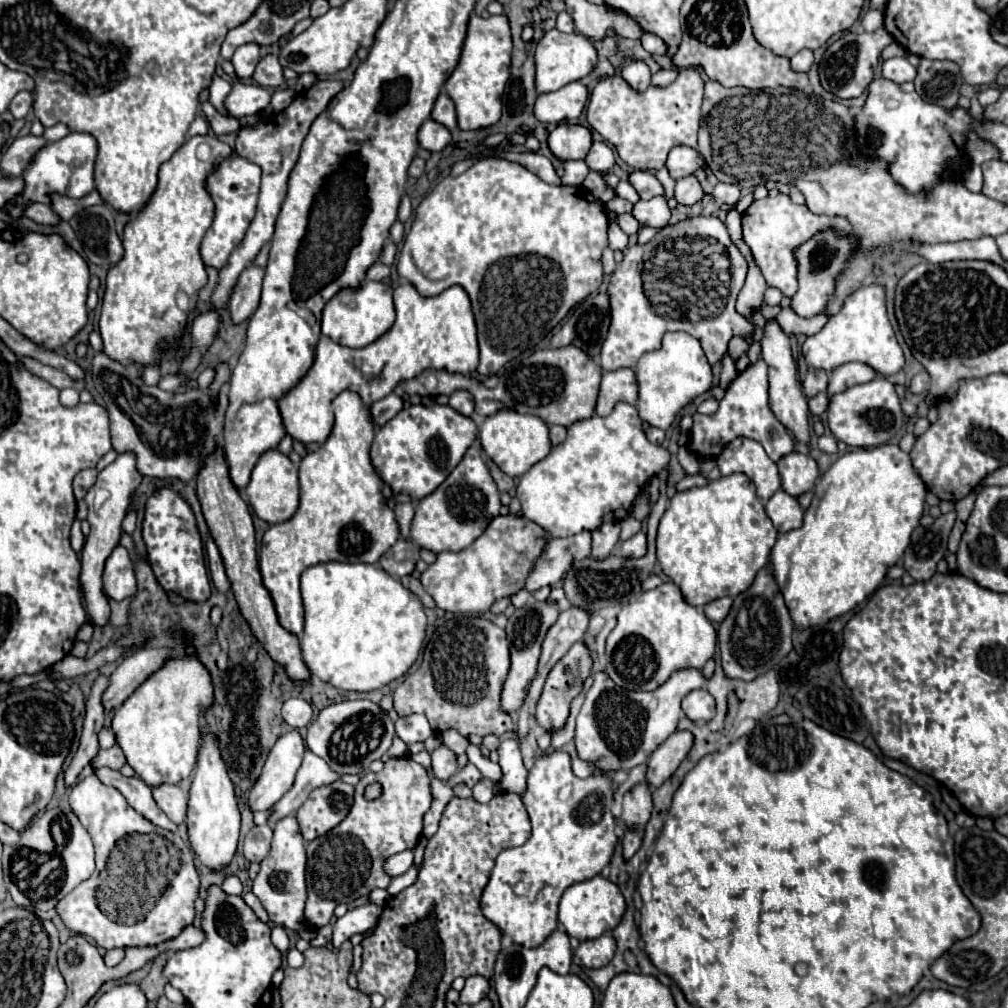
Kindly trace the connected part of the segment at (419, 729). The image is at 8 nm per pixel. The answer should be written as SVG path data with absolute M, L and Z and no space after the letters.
M425 715L399 717L395 721L395 731L397 731L397 737L401 737L407 745L425 741L429 735L433 735L433 729L429 727L429 721L425 719Z

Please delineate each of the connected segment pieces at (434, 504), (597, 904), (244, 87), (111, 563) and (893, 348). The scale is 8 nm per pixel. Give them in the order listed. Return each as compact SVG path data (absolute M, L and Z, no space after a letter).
M473 445L451 475L433 493L417 501L409 537L421 549L429 549L433 553L461 551L485 531L489 521L499 515L499 509L501 501L495 481L481 457L481 451Z
M595 875L593 879L575 883L573 887L569 887L563 893L561 903L559 903L561 927L565 929L565 933L569 937L575 937L579 941L595 939L595 937L601 937L603 933L615 929L617 923L621 921L623 913L625 913L625 899L623 899L619 887L601 875Z
M221 59L221 65L223 71L233 79L231 93L225 97L225 111L233 117L245 117L245 115L255 115L265 111L271 101L271 93L253 83L241 83L229 61Z
M117 545L105 561L103 589L113 601L123 601L125 597L133 597L137 593L133 563L127 549L121 545Z
M871 283L853 291L845 299L841 311L837 315L831 315L819 333L807 337L807 341L803 343L803 355L811 367L825 371L833 371L835 367L849 361L859 361L871 365L881 375L897 373L903 367L905 359L887 315L885 287Z

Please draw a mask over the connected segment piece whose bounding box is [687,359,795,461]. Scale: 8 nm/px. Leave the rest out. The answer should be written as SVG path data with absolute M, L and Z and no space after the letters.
M763 359L749 365L745 371L737 375L735 381L731 381L731 385L725 389L725 397L719 401L719 409L713 415L699 415L699 413L693 415L693 427L687 441L687 449L697 457L715 459L721 453L723 445L733 441L735 437L749 437L759 441L773 461L779 461L783 455L795 449L795 441L791 433L785 429L785 425L781 425L775 419L775 415L769 409L767 367Z

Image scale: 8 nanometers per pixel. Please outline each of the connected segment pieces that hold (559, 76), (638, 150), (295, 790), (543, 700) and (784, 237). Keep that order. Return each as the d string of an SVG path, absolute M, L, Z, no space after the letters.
M551 29L543 35L543 39L537 43L535 49L535 89L539 93L551 93L561 89L563 85L571 81L579 81L593 73L597 65L597 51L593 43L579 35L579 33L561 33L557 29Z
M681 69L679 77L667 87L649 85L645 91L633 91L623 77L601 79L589 96L586 117L591 128L607 143L615 145L619 157L641 171L659 171L665 167L667 153L675 145L697 147L697 129L701 125L703 79L697 69Z
M305 751L305 757L303 757L303 765L301 769L297 771L297 777L295 777L295 783L293 787L283 795L283 799L279 803L273 805L273 815L271 815L271 825L287 815L291 815L291 805L295 805L295 811L297 807L309 797L309 791L313 791L315 787L321 787L321 785L329 785L333 781L339 781L341 775L337 771L333 771L321 757L313 755L311 751Z
M575 643L547 675L543 693L537 701L535 719L545 729L561 729L569 715L569 703L581 693L585 677L591 673L579 673L579 657L587 653L585 643Z
M767 195L761 201L755 201L743 215L743 239L755 253L755 261L771 287L779 287L783 295L793 297L797 291L797 263L793 259L793 249L807 241L811 235L823 229L837 229L841 233L849 233L849 221L841 217L815 215L807 205L793 203L787 195Z

